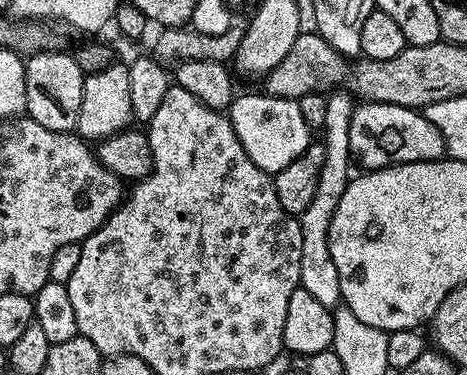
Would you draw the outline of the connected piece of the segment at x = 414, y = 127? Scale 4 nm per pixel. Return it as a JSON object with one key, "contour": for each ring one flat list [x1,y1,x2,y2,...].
{"contour":[[359,103,351,110,349,123,349,147,351,156,363,164,364,170,384,169,390,165,404,165,410,161,437,161,446,154,441,131,429,123,420,110,406,109,400,105,385,103]]}

